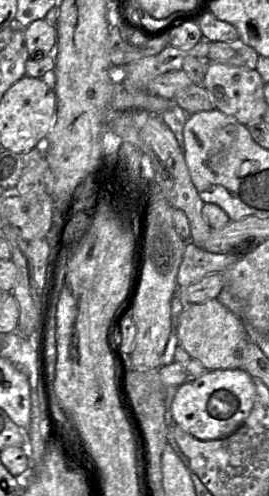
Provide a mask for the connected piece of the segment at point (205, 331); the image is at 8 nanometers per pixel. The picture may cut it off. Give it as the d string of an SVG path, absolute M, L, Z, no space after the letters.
M216 298L201 303L185 305L177 324L178 343L190 355L208 370L241 368L241 353L246 326L238 315L234 314Z

